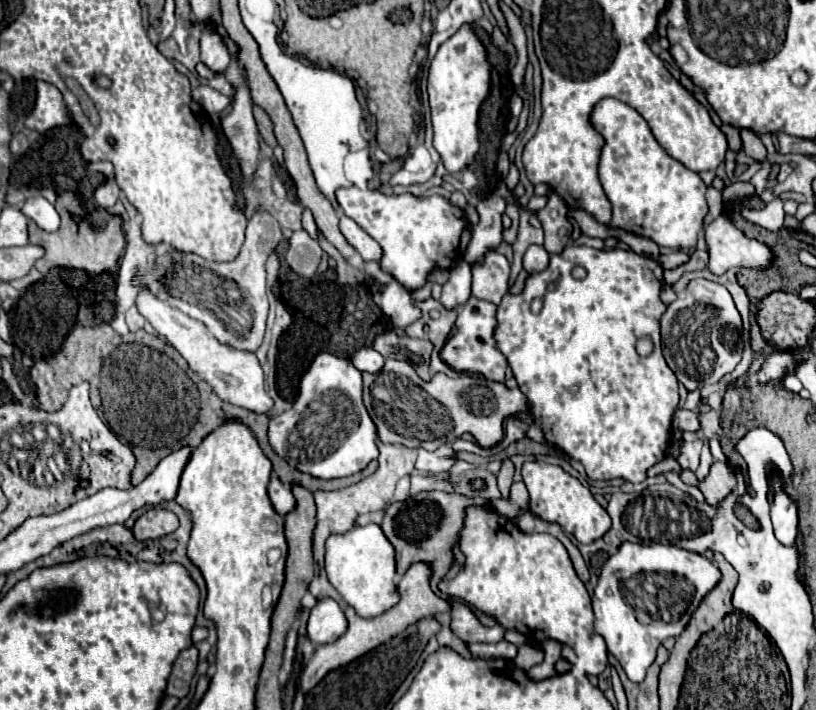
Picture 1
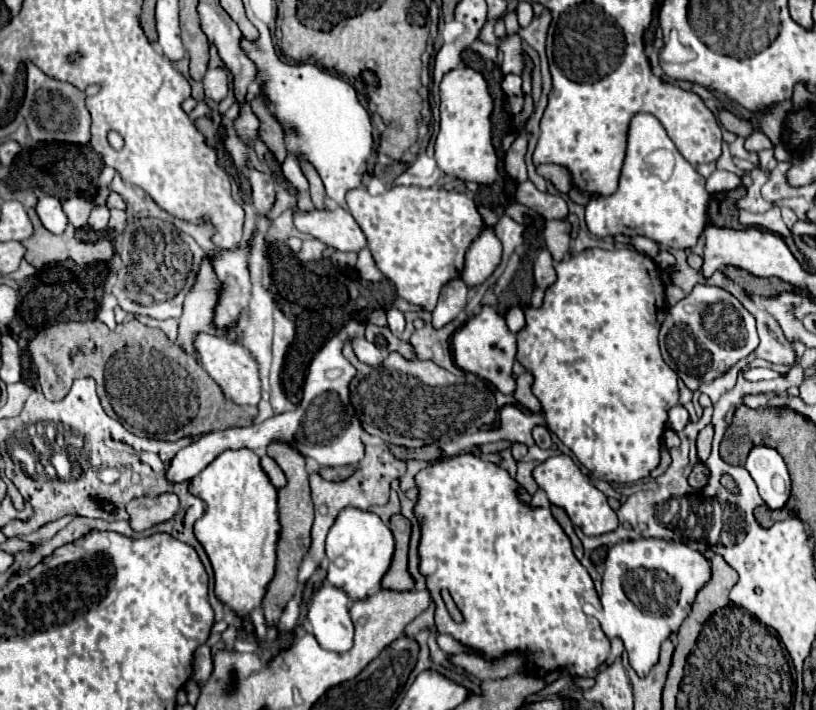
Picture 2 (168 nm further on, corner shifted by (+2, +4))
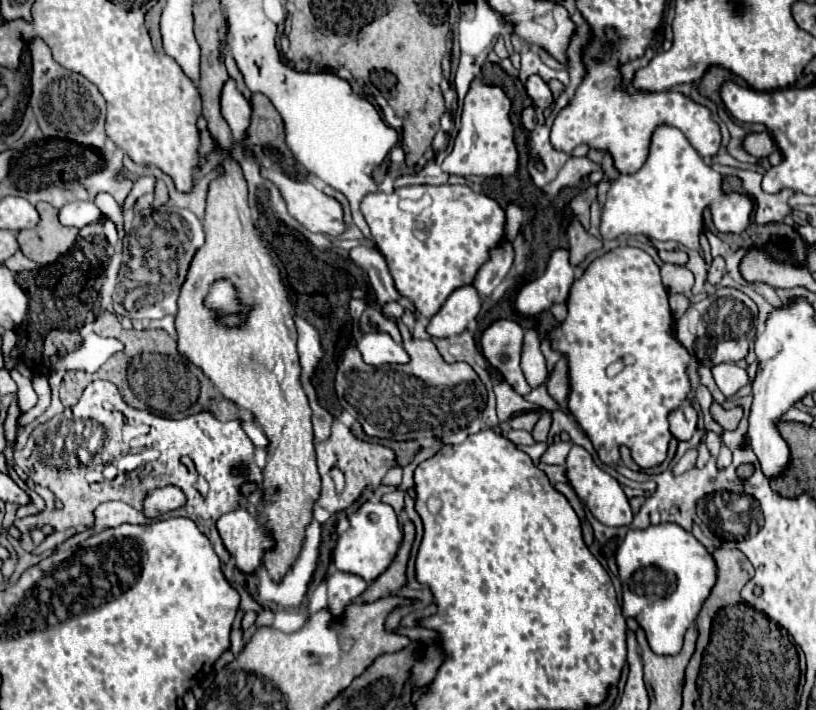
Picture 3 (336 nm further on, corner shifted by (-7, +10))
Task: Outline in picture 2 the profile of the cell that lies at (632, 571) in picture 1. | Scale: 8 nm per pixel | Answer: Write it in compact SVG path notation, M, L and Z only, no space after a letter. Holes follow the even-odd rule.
M639 538L615 544L605 560L603 612L599 622L609 638L621 638L633 670L645 678L659 660L661 642L675 634L689 616L697 592L709 582L711 566L687 544L661 538Z

